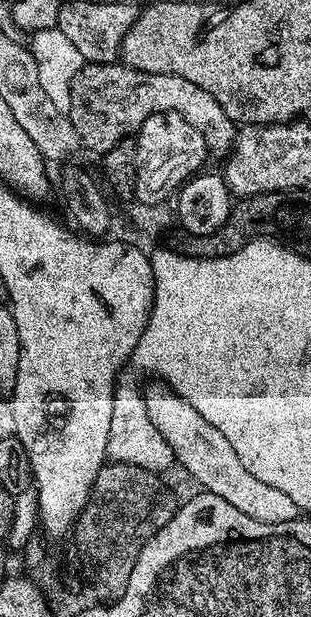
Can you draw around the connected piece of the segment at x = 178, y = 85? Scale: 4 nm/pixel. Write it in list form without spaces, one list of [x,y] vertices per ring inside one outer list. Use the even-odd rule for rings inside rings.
[[[88,62],[73,76],[73,84],[66,94],[65,113],[77,132],[79,145],[84,151],[92,150],[95,156],[126,143],[139,131],[143,121],[160,108],[181,116],[185,124],[193,124],[212,155],[226,155],[235,145],[237,123],[225,114],[225,108],[221,108],[205,88],[197,88],[197,84],[185,80],[185,76],[150,74],[113,62]]]

